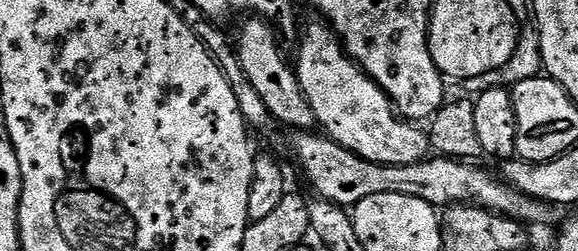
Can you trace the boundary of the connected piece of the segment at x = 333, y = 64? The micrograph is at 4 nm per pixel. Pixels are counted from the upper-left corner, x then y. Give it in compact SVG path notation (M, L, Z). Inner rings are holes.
M320 23L306 26L305 33L301 36L301 45L297 48L297 60L295 59L297 81L315 114L320 131L329 139L339 142L339 146L376 164L407 166L426 159L431 152L431 141L426 129L406 120L394 108L389 95L345 53L342 43L328 23Z

